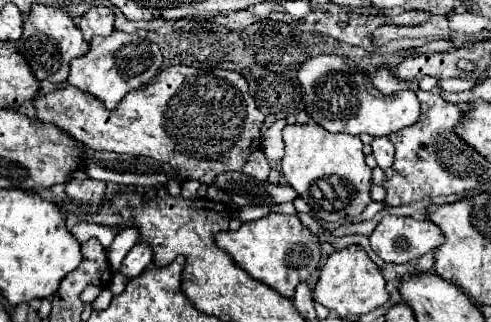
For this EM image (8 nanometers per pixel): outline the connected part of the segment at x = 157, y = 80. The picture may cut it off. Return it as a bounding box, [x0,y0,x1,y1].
[33,66,261,184]

